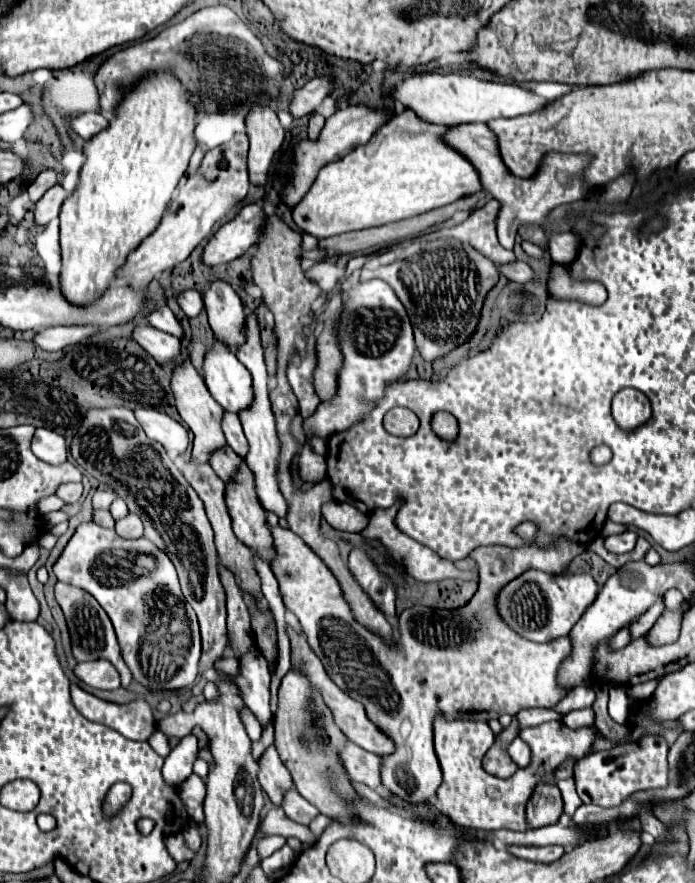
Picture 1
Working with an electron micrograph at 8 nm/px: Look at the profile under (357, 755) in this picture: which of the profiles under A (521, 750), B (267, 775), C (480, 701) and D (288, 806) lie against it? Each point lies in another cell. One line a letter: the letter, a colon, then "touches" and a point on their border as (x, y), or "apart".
A: apart
B: apart
C: touches (379, 772)
D: apart

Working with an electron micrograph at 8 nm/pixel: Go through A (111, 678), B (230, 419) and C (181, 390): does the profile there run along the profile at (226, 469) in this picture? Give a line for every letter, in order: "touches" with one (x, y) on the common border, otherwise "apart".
A: apart
B: touches (234, 451)
C: touches (214, 451)

